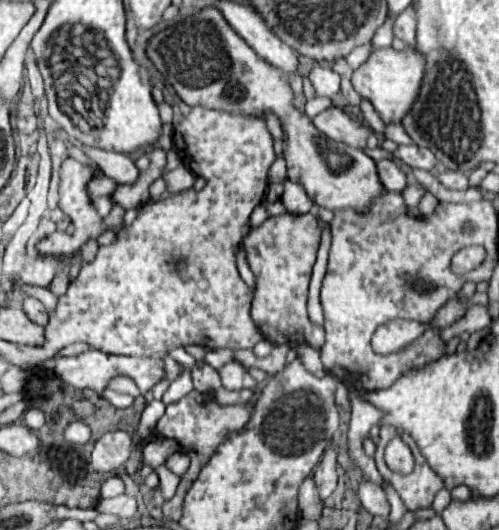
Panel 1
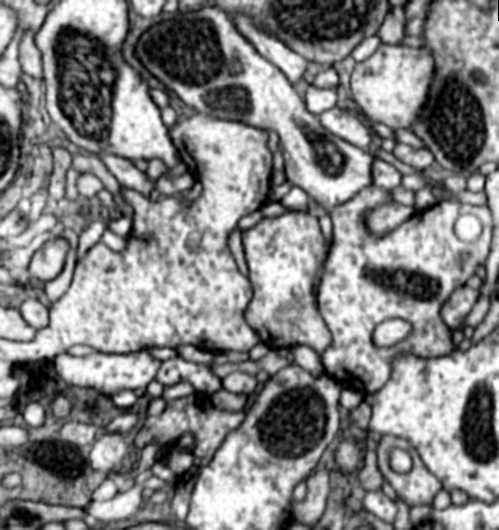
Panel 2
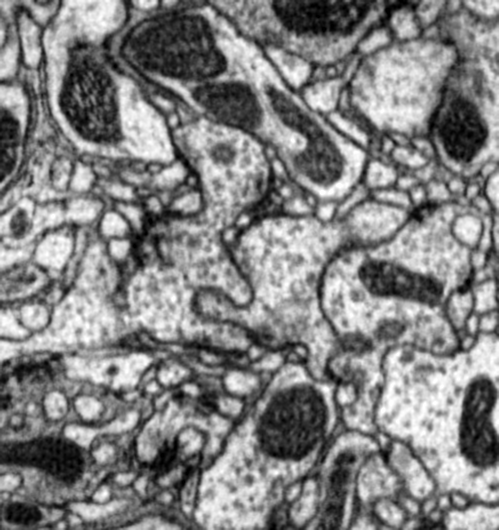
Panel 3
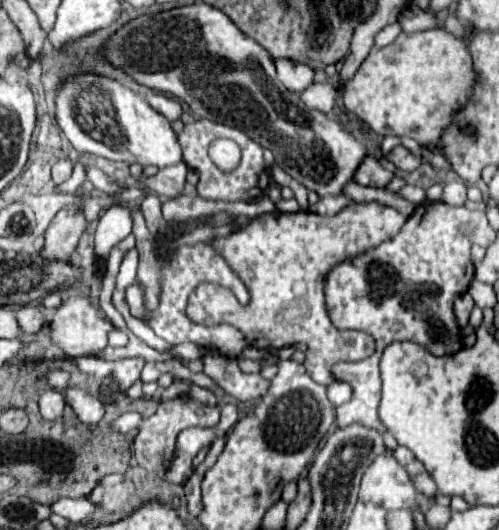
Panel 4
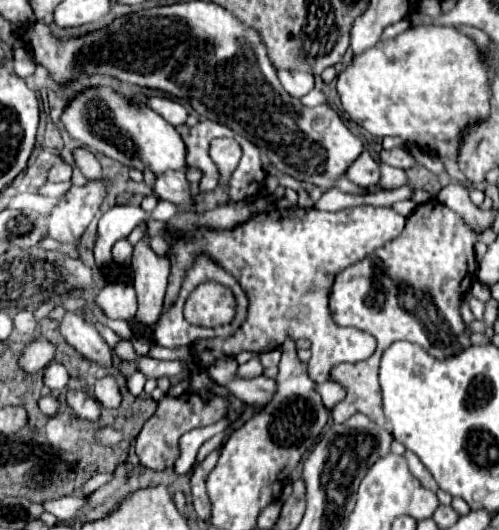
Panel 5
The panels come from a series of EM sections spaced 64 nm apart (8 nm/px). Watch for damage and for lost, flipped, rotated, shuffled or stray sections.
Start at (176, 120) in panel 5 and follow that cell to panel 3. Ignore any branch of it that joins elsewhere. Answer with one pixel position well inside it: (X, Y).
(164, 103)

